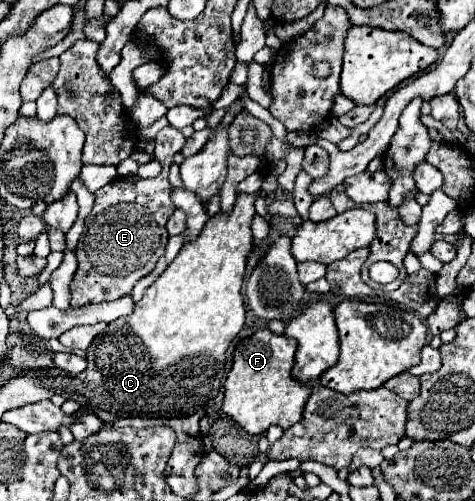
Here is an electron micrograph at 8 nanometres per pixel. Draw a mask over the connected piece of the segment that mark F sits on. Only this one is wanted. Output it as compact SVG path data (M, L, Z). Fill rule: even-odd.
M269 328L257 330L251 338L237 344L233 368L225 380L223 410L249 434L265 434L273 424L287 430L303 418L303 408L311 396L311 386L299 384L299 380L291 376L295 350L295 340L283 334L273 334Z

